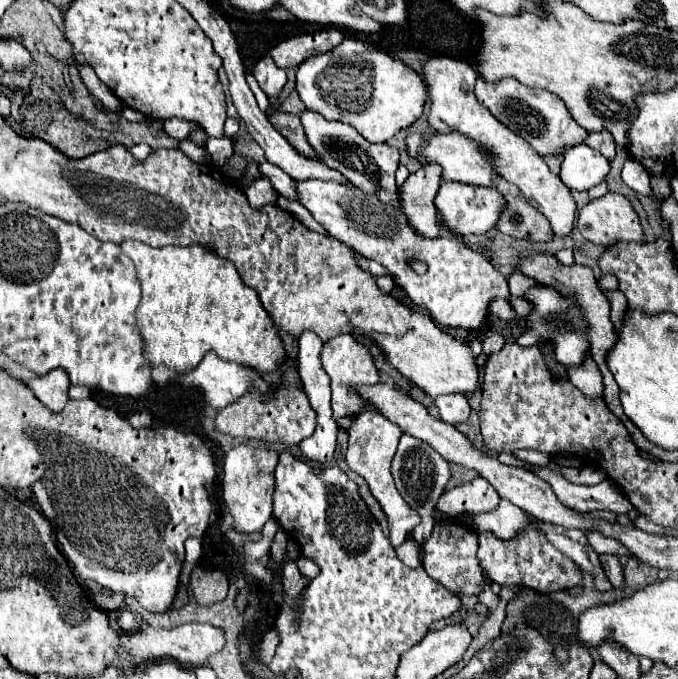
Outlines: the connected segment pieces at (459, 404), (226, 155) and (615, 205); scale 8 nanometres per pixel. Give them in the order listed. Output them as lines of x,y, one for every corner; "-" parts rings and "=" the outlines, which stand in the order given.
447,395
443,399
437,399
435,401
439,413
441,413
441,419
449,425
459,425
459,423
467,423
469,419
469,403
463,395
=
209,137
206,149
211,156
212,162
219,164
220,166
226,165
230,157
233,155
232,144
229,139
=
613,191
589,201
579,211
577,225
585,239
603,247
617,241
643,241
641,221
631,201

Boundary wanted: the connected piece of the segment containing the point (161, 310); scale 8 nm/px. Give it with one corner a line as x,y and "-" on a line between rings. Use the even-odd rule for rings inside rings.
123,241
121,251
133,261
135,273
141,285
141,301
137,307
137,327
145,339
145,355
153,365
165,365
173,371
189,371
203,359
207,351
215,351
223,361
233,361
245,367
253,367
259,373
277,371
285,357
281,339
269,313
263,309
255,291
243,285
235,265
229,259
219,257
213,249
203,245
193,247
163,247
153,249
141,241

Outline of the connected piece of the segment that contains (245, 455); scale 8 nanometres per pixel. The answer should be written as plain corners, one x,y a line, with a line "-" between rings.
239,445
233,447
223,461
223,473
219,477
221,491
225,505
233,517
233,529
237,533
259,533
265,525
265,521
273,515
273,489
275,489
275,467
279,461
279,453
269,447
249,447

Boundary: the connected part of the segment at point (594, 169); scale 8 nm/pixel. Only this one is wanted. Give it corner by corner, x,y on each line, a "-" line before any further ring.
581,143
563,155
559,177
569,187
569,191
589,191
605,179
609,169
611,165
607,159
603,159
603,155

